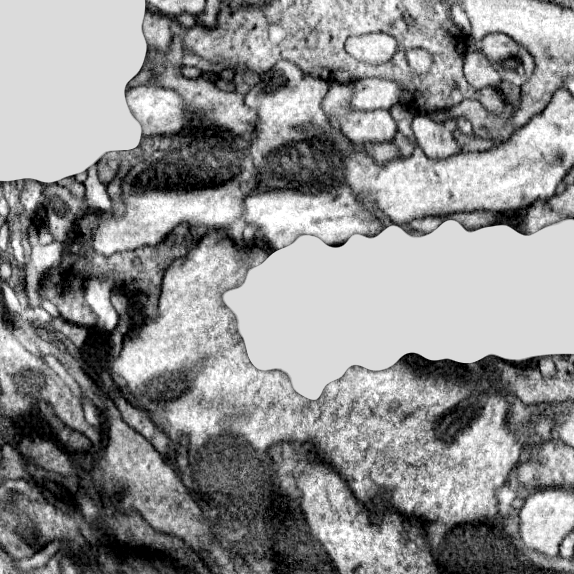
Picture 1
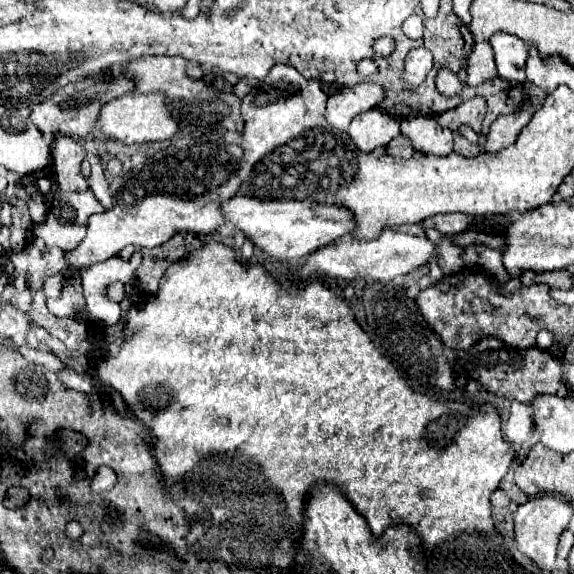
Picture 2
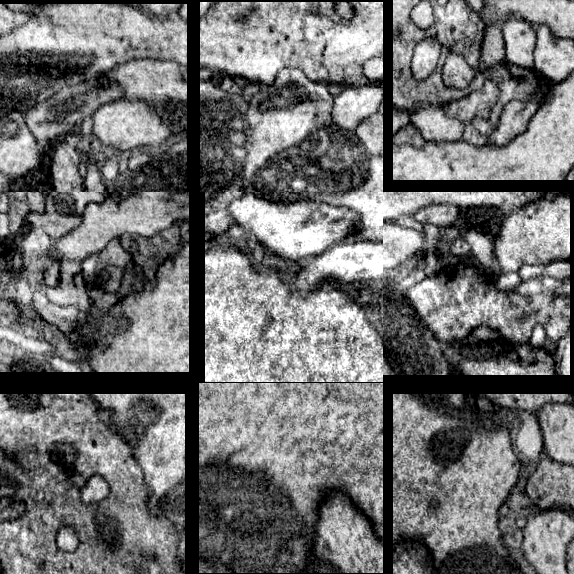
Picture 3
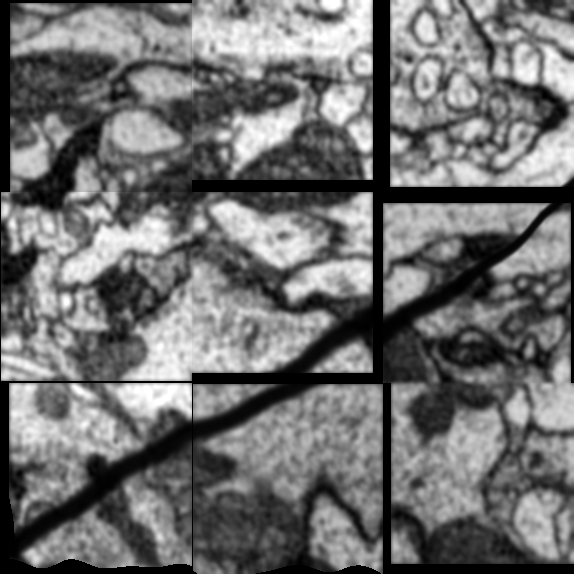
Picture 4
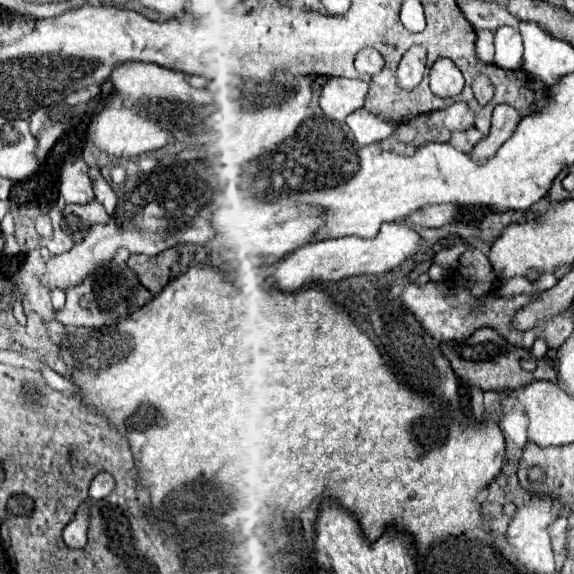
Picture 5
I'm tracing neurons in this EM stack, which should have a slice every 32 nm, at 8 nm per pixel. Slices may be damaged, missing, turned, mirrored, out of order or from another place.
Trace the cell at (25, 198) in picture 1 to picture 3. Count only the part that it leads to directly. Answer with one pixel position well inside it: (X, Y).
(36, 201)

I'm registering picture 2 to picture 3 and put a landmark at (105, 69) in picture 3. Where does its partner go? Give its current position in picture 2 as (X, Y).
(110, 66)

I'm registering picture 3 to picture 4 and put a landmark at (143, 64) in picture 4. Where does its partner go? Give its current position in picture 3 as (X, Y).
(125, 59)

